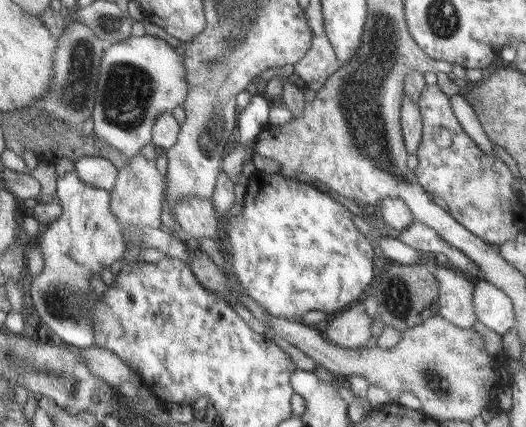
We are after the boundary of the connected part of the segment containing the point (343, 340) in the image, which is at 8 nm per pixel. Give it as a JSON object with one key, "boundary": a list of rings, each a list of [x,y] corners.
{"boundary":[[[359,303],[351,309],[339,311],[323,334],[327,335],[329,342],[345,349],[365,347],[372,339],[372,320],[364,305]]]}

